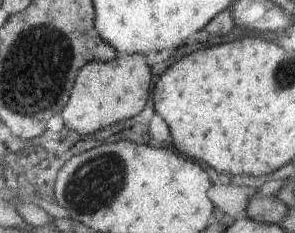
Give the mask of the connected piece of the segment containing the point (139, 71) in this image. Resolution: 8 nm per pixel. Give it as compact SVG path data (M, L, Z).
M116 53L108 62L87 62L78 70L70 100L61 115L65 132L74 130L78 134L92 134L105 126L136 117L148 100L148 88L150 69L144 55Z

